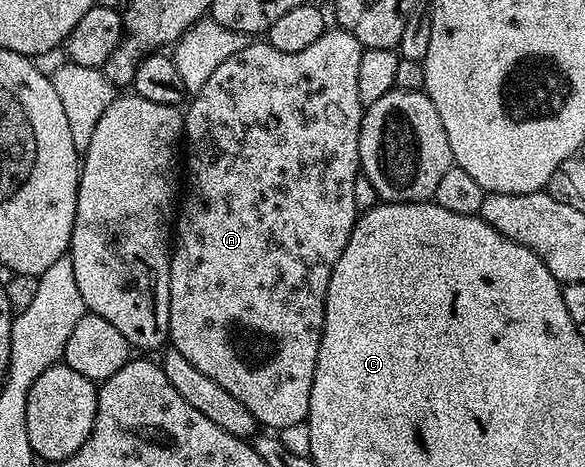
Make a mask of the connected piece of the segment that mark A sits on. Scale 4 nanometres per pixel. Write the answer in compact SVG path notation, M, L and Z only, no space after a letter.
M336 25L330 26L319 37L319 41L315 41L315 45L307 45L307 49L299 49L299 53L283 53L279 49L275 49L268 41L249 41L246 42L243 49L239 49L239 53L235 53L235 57L227 57L227 61L223 61L223 65L219 65L219 69L215 69L215 73L211 73L211 77L207 77L207 85L203 85L192 96L191 102L188 104L189 112L186 110L183 115L183 147L189 150L189 156L184 156L183 171L189 176L184 176L183 179L183 198L179 203L179 210L175 215L175 246L171 251L169 260L169 338L172 350L183 353L183 357L187 357L187 361L191 361L191 365L195 365L195 369L199 369L199 373L207 373L207 377L211 377L211 381L216 381L218 385L223 385L223 389L227 389L227 393L231 393L231 397L235 397L235 401L243 401L243 405L247 405L247 409L251 409L253 416L257 418L258 424L265 429L280 429L287 425L295 425L296 423L304 423L309 417L309 402L311 401L311 385L315 377L315 361L319 357L319 341L323 333L323 325L325 324L325 298L327 297L327 285L331 281L331 273L335 261L343 253L343 249L347 245L347 241L351 237L351 229L357 224L359 212L355 205L355 177L361 171L361 158L359 157L359 133L361 132L361 116L363 114L363 104L359 97L359 61L361 60L361 52L363 48L358 39L351 37L351 33L347 33L343 28Z

